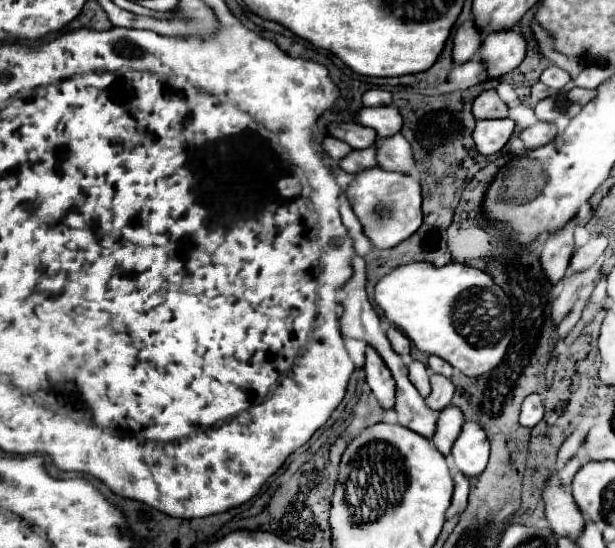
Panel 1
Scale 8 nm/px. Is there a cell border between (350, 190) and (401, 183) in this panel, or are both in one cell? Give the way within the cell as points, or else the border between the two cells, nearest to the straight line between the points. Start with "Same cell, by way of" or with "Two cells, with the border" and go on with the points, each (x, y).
Same cell, by way of (376, 187)

